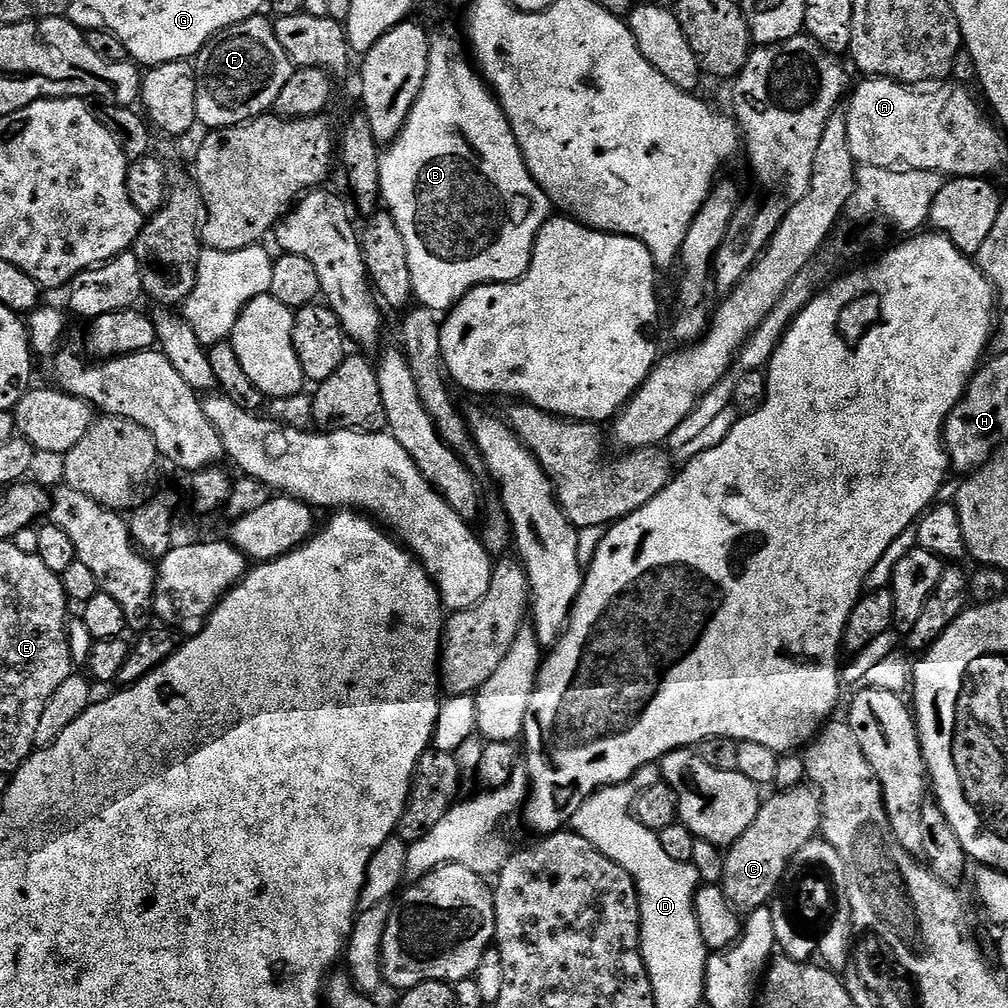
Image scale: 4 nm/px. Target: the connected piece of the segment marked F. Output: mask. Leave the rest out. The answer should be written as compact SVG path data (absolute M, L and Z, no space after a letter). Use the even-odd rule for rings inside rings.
M257 14L222 29L194 58L196 118L205 124L205 129L229 128L265 115L275 105L278 94L282 94L282 86L290 82L292 59L278 46L273 21L265 16Z

